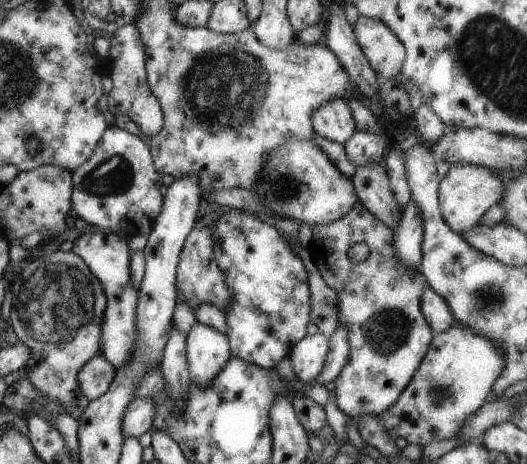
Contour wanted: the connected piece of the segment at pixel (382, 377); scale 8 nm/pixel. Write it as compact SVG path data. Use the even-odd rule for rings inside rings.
M359 200L343 217L328 224L310 226L310 230L312 242L307 247L308 253L325 285L335 290L337 323L348 331L347 363L332 382L336 406L349 419L362 415L379 415L397 399L406 383L409 383L410 377L427 353L429 342L433 339L432 331L421 315L420 307L421 293L428 283L418 269L407 269L397 261L397 255L393 255L395 251L392 230L369 213ZM355 243L363 243L369 249L369 255L359 263L351 263L347 256L349 247Z

